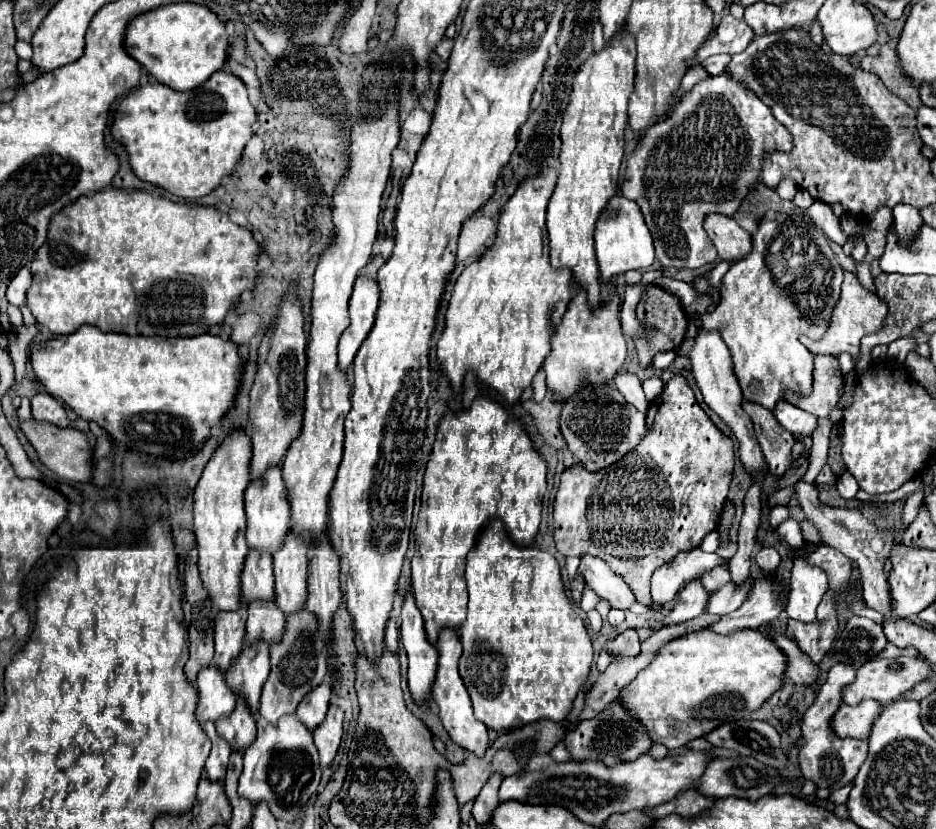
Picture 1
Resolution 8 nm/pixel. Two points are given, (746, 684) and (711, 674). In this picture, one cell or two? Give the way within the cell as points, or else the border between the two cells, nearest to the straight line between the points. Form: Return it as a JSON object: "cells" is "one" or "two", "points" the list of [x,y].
{"cells":"one","points":[[730,679]]}

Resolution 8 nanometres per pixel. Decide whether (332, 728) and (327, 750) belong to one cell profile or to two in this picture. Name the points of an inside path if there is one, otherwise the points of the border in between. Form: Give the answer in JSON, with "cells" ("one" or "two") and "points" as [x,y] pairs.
{"cells":"one","points":[[330,749]]}

